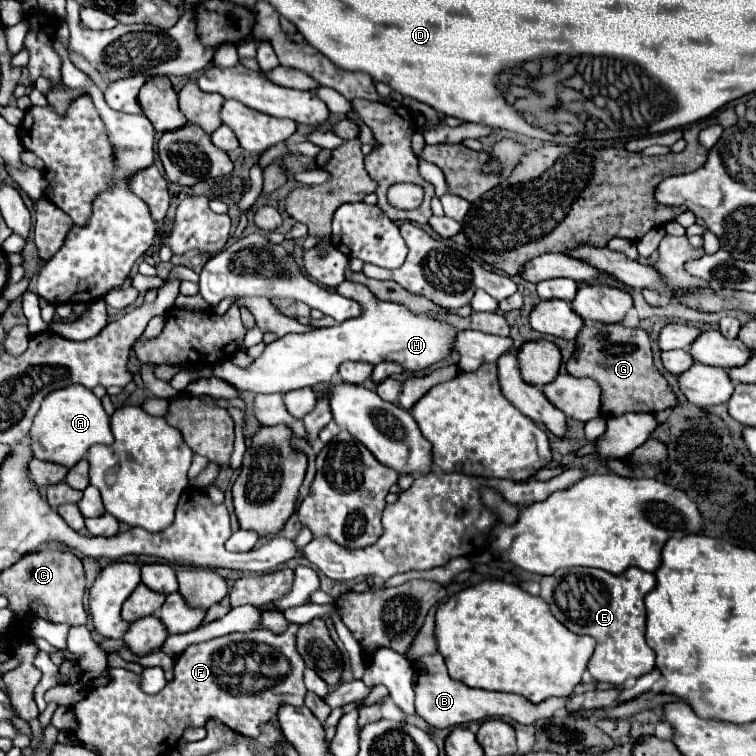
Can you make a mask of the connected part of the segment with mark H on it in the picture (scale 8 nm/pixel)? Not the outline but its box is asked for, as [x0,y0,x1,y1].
[213,280,457,393]

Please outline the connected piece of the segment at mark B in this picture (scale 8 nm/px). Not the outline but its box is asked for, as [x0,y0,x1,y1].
[413,653,567,729]

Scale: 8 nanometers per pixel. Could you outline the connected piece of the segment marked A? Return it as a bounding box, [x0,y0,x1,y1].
[29,385,113,469]

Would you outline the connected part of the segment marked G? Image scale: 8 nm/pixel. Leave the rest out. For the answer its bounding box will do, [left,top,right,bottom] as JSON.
[565,323,677,415]

